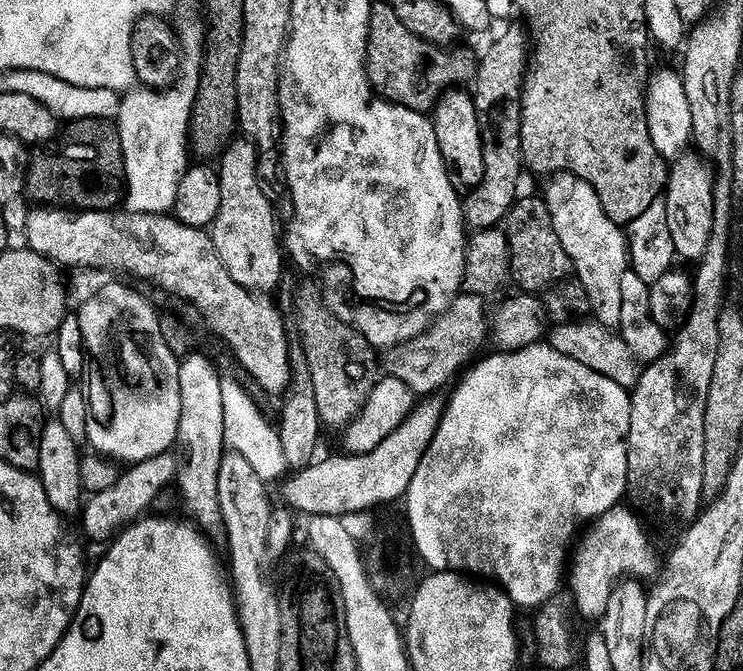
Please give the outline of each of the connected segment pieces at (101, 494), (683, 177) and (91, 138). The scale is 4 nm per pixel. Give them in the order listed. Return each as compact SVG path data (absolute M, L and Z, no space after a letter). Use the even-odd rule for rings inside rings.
M171 451L151 456L145 460L139 460L137 464L127 465L117 475L113 485L106 487L104 490L91 493L83 501L82 511L79 513L78 520L80 520L81 526L84 527L85 534L92 540L109 541L118 529L122 528L127 522L137 519L145 511L143 508L167 484L169 487L173 483L175 475L176 456Z
M685 151L671 165L664 197L667 200L670 235L676 250L675 255L679 259L695 262L706 248L713 225L713 183L711 167L693 151Z
M92 122L79 125L77 144L68 136L53 139L31 157L26 196L40 206L55 206L77 212L106 212L121 203L124 194L124 159L120 137L111 127L95 128ZM49 147L49 148L48 148Z

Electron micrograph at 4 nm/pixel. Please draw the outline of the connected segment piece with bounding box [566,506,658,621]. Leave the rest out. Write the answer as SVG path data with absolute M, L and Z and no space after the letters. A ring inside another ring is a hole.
M617 506L597 516L583 529L578 543L570 556L570 567L566 572L566 584L572 594L575 611L586 619L595 621L603 614L604 607L613 587L621 580L655 577L656 556L648 545L648 536L640 525L640 520L631 512L631 507ZM576 552L576 553L575 553ZM572 568L572 569L571 569Z

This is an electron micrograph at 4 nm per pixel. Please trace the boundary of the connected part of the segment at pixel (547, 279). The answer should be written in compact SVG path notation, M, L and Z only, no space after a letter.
M521 195L517 199L506 217L506 231L510 280L513 285L517 284L521 293L540 294L553 284L569 279L572 263L566 250L562 250L562 242L558 242L558 234L554 234L550 210L539 195Z

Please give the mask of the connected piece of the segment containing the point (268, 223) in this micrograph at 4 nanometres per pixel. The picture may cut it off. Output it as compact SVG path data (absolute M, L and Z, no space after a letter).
M247 138L229 140L227 148L218 157L218 171L222 202L218 202L218 214L210 225L214 250L218 250L218 258L222 258L234 282L253 292L271 293L271 288L280 280L282 228L276 225L276 212L260 185L258 153L252 141Z

